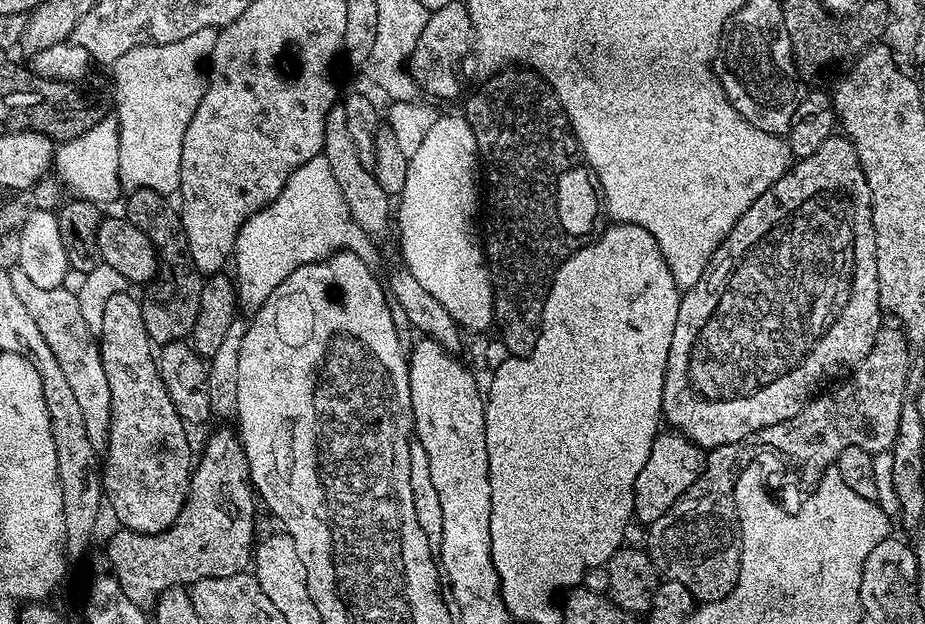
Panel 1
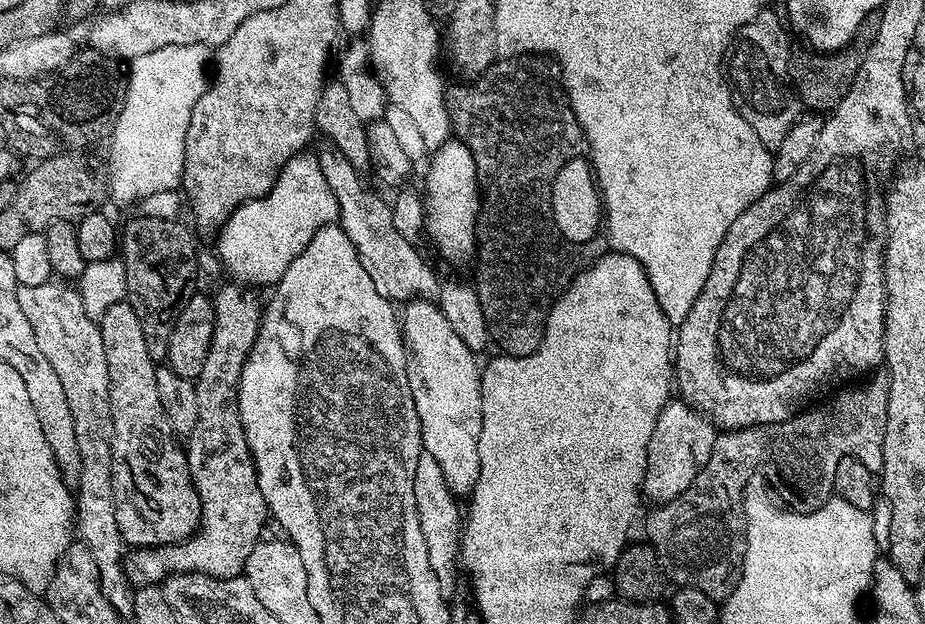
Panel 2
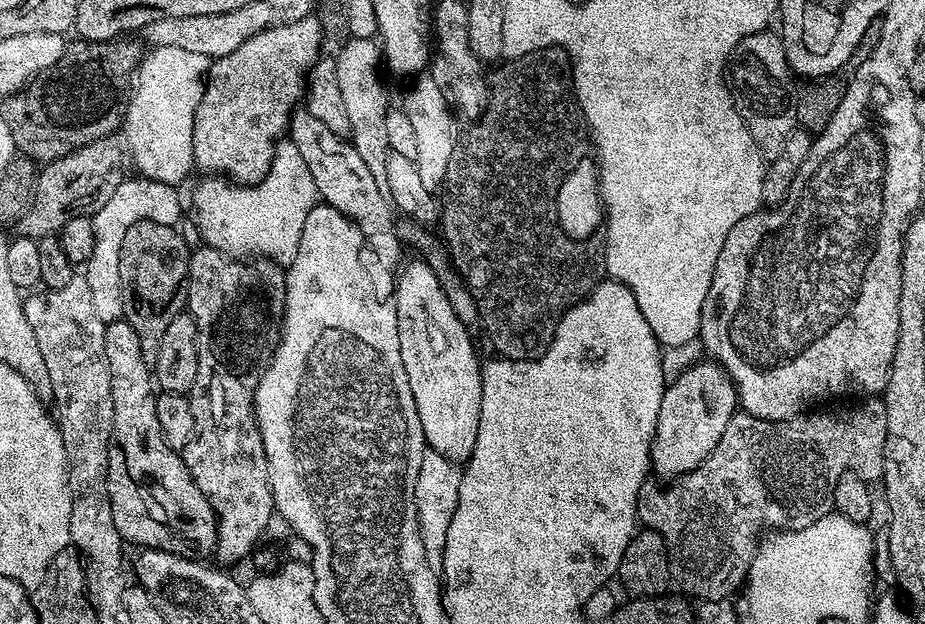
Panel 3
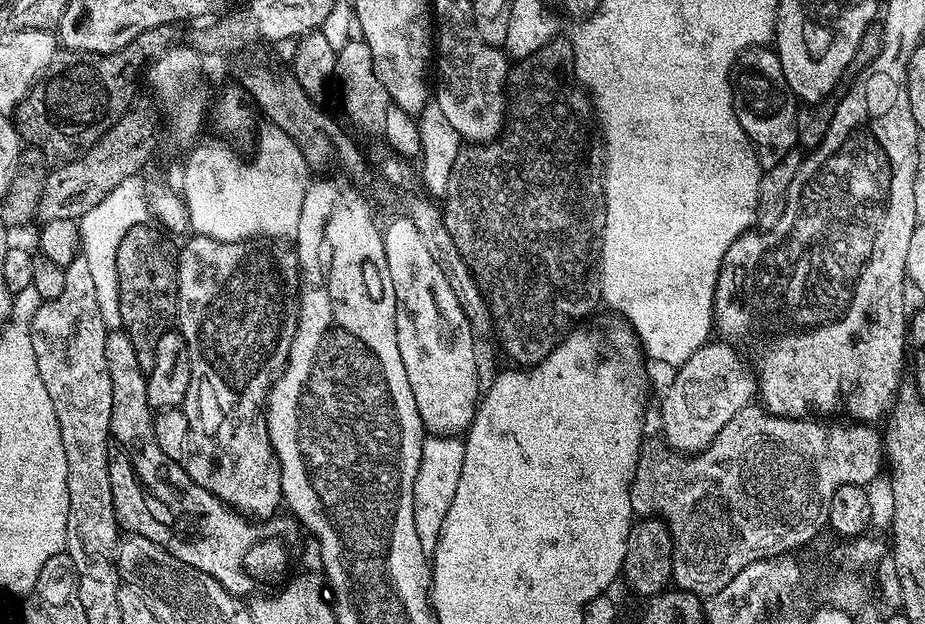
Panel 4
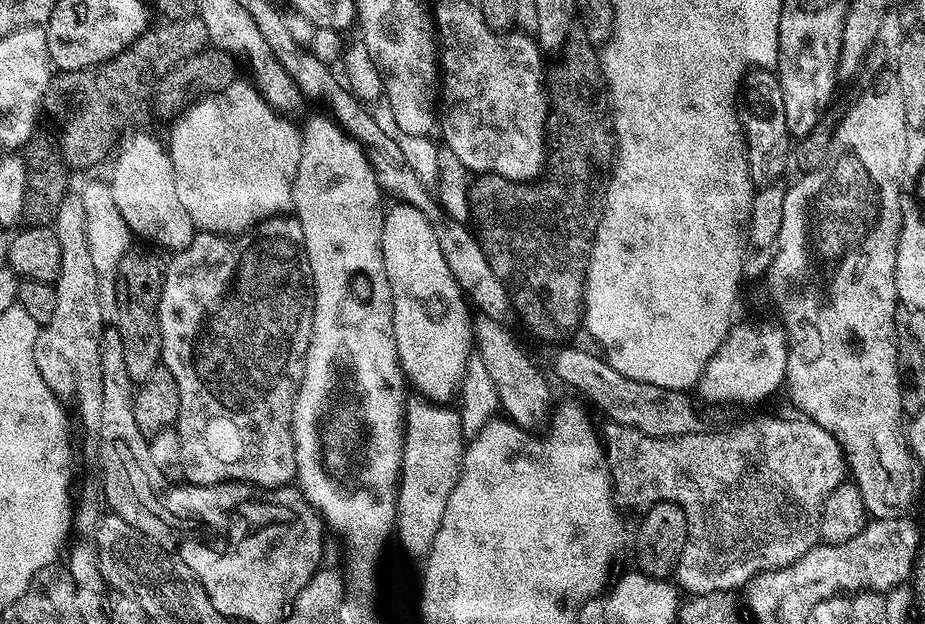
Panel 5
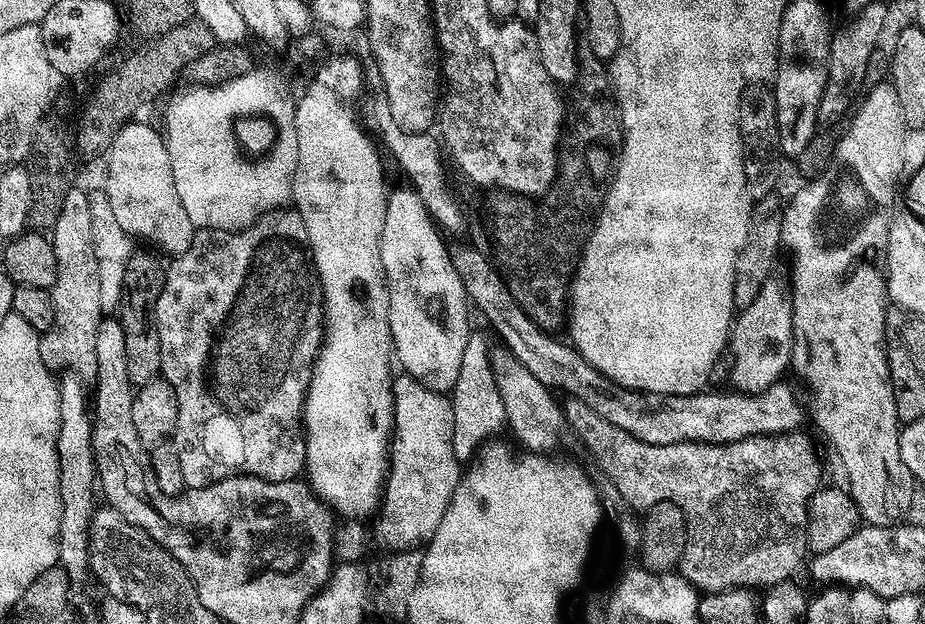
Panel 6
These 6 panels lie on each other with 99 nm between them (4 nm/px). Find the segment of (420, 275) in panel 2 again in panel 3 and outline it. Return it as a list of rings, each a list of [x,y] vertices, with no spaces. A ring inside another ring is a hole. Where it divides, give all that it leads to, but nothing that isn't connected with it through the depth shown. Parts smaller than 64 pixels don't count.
[[[306,110],[293,112],[290,139],[294,146],[298,146],[298,154],[302,154],[310,169],[310,178],[314,178],[319,199],[358,226],[366,245],[364,269],[368,272],[374,290],[381,298],[391,297],[396,291],[406,248],[400,239],[397,213],[378,190],[369,167],[362,162],[351,139],[334,134],[334,130],[329,130],[319,118],[314,118],[314,114]]]

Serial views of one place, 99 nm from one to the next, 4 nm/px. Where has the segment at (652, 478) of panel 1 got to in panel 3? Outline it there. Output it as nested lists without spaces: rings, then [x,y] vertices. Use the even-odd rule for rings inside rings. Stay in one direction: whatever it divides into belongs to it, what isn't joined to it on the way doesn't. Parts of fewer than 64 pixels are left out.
[[[719,362],[692,364],[676,381],[664,390],[662,406],[658,410],[656,433],[652,439],[651,471],[665,476],[668,482],[693,472],[718,446],[722,430],[738,408],[736,384],[728,369]]]

